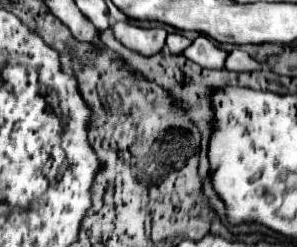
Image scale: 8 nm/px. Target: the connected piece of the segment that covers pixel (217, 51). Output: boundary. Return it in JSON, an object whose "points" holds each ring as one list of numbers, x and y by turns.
{"points":[[199,35,185,51,183,55,187,59,191,59,193,63,205,67,205,69,223,69,227,51,223,51,221,47,217,47,215,41,211,41,205,35]]}

